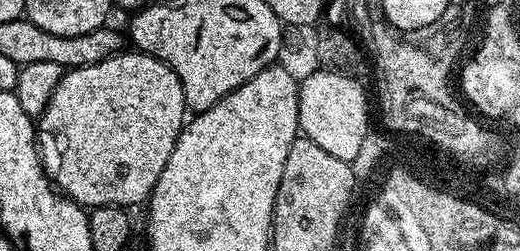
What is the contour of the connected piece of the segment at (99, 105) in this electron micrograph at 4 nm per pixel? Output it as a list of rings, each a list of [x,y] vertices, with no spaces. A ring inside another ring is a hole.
[[[126,53],[113,54],[108,60],[100,60],[100,64],[88,64],[87,66],[75,66],[67,69],[62,75],[60,84],[54,90],[54,95],[48,100],[48,108],[44,108],[41,118],[37,119],[36,122],[36,141],[40,151],[42,167],[50,175],[55,187],[83,208],[93,208],[95,206],[135,208],[134,206],[140,205],[141,202],[143,205],[156,188],[156,180],[160,180],[160,172],[164,172],[164,164],[168,164],[168,156],[172,156],[172,148],[176,148],[176,140],[188,118],[184,88],[176,76],[176,72],[172,72],[170,66],[165,66],[161,60],[152,57],[150,54]]]

